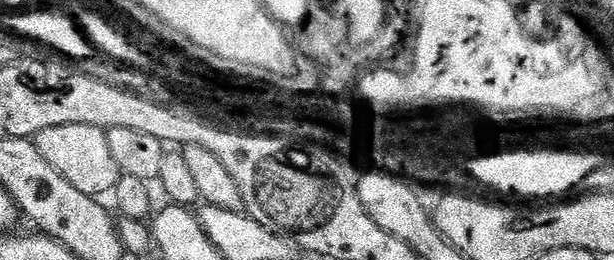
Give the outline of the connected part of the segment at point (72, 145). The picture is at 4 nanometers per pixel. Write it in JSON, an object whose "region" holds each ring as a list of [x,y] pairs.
{"region":[[[65,124],[57,128],[45,128],[45,132],[35,135],[33,139],[37,152],[77,188],[77,192],[85,192],[85,196],[99,198],[103,194],[110,195],[118,184],[121,172],[117,168],[117,160],[113,160],[113,152],[109,148],[107,131],[89,124]]]}

